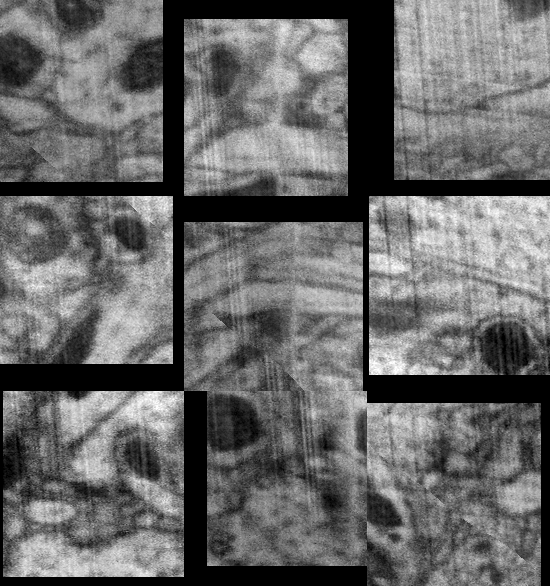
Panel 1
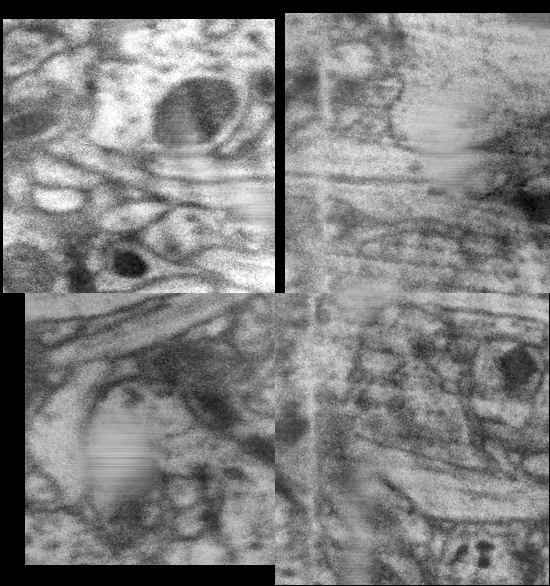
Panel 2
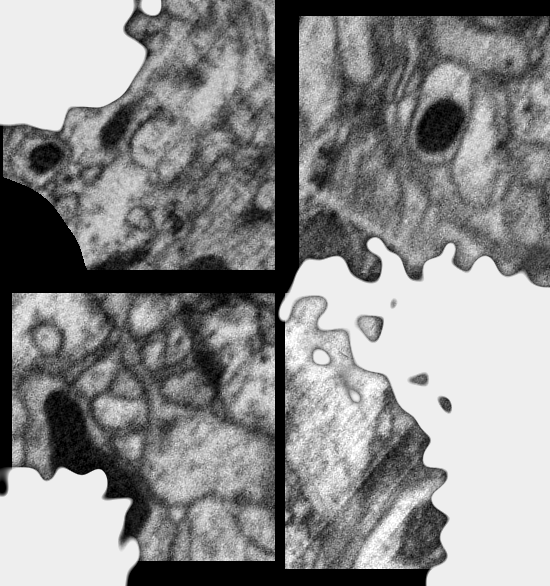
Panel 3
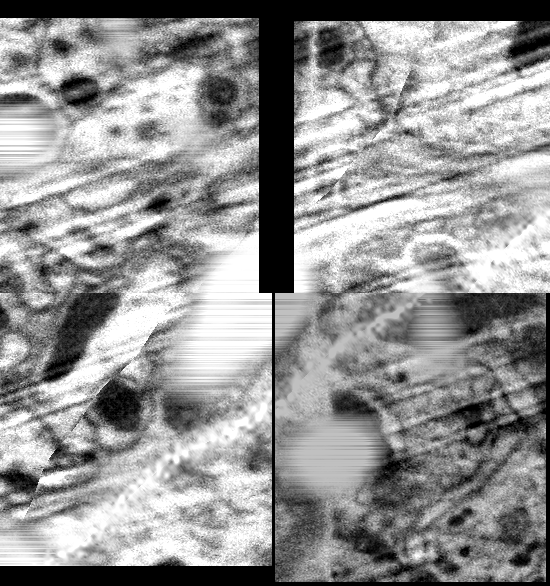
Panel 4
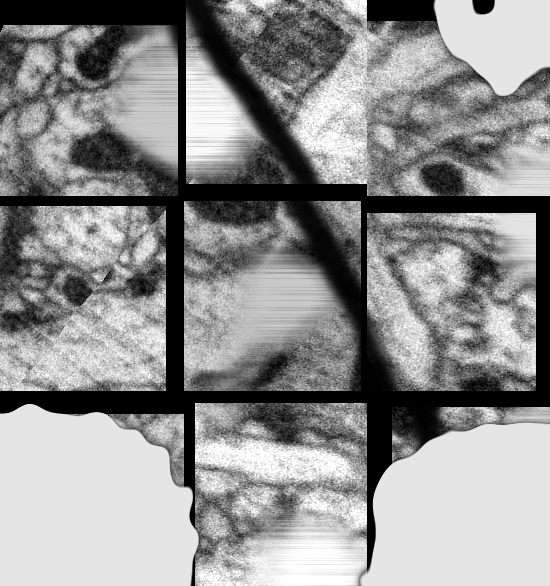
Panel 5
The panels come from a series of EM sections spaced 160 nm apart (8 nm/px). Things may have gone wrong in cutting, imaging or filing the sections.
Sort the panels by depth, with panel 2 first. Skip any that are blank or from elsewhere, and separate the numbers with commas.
2, 1, 4, 5, 3

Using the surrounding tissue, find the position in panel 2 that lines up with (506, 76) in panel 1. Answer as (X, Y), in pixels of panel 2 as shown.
(504, 116)

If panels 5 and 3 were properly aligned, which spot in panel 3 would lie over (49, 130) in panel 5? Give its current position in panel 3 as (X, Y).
(90, 203)

